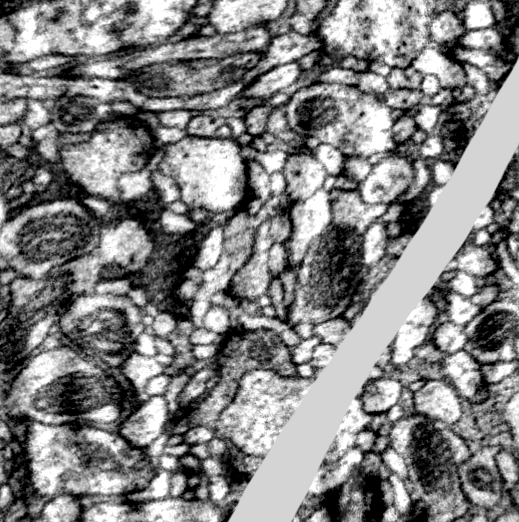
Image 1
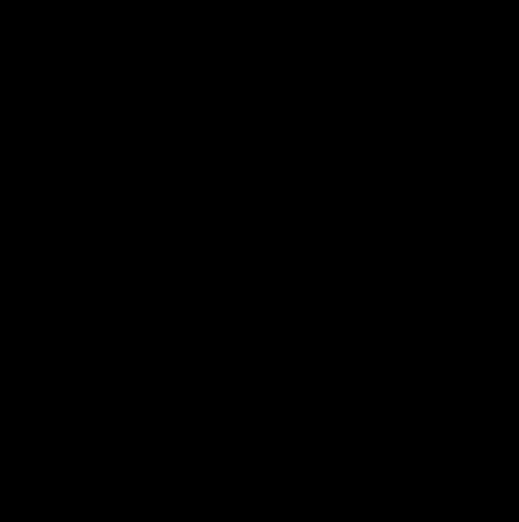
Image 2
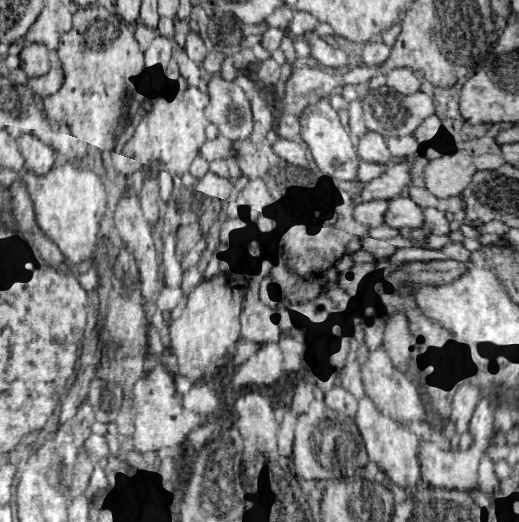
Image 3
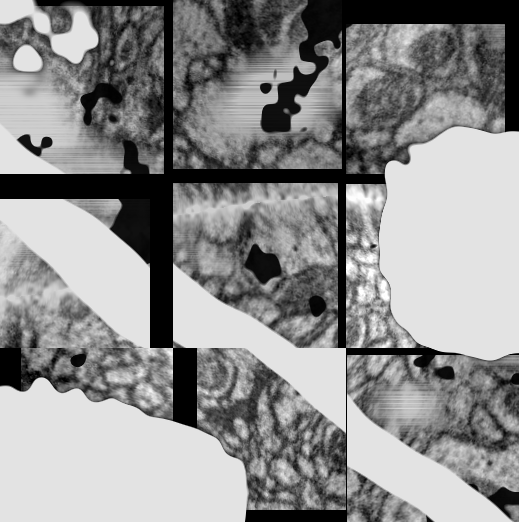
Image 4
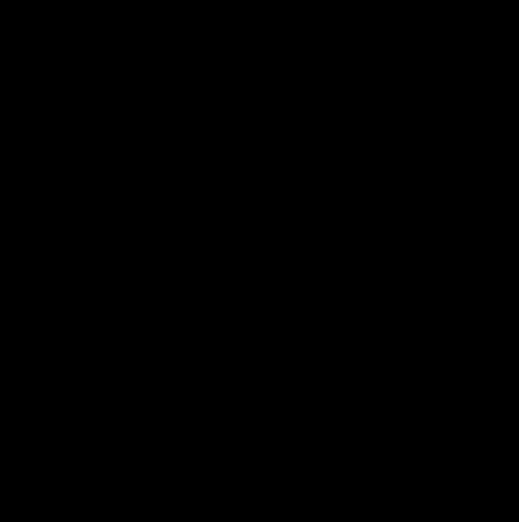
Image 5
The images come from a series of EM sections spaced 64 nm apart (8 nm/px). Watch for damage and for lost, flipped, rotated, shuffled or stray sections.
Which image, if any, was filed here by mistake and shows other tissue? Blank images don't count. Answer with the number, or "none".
none

